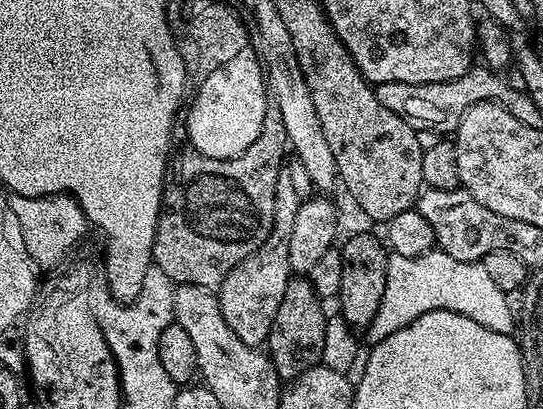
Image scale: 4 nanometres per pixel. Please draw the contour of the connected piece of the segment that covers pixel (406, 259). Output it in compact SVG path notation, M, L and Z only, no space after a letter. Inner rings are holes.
M439 250L421 256L392 254L388 257L386 290L382 294L382 302L378 302L378 314L374 314L366 329L367 343L374 345L382 342L382 338L390 338L394 330L402 330L402 326L410 326L414 318L422 318L422 314L430 314L434 310L466 314L466 318L474 318L474 322L489 330L511 336L517 331L518 320L515 315L512 317L508 300L509 293L496 285L482 262L462 262Z

